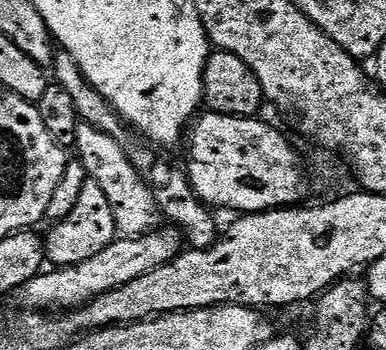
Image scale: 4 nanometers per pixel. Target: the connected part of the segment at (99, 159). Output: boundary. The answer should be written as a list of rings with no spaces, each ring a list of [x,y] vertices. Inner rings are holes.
[[[82,120],[79,132],[75,132],[73,141],[76,157],[85,165],[89,177],[103,188],[107,201],[111,204],[111,216],[115,216],[117,233],[121,236],[140,236],[148,234],[158,225],[159,211],[157,201],[141,172],[136,170],[127,156],[124,145],[117,142],[106,130],[100,129],[91,122]]]

